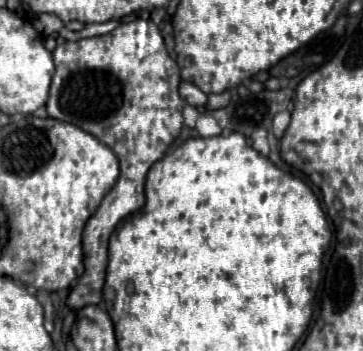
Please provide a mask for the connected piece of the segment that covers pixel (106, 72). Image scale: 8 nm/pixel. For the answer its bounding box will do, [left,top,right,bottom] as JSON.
[45,18,185,312]

